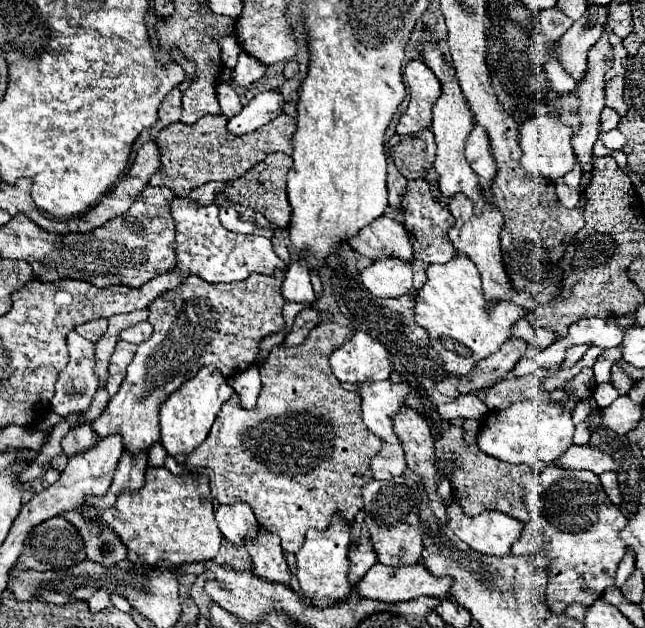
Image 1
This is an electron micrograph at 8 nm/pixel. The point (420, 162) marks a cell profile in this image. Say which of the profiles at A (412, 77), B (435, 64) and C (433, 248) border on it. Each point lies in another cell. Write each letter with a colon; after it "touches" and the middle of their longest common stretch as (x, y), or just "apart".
A: touches (411, 134)
B: touches (436, 147)
C: touches (418, 178)

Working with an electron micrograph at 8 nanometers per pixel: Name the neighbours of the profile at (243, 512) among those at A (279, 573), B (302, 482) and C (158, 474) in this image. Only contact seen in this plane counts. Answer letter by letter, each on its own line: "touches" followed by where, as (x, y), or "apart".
A: touches (253, 538)
B: touches (251, 509)
C: touches (216, 522)

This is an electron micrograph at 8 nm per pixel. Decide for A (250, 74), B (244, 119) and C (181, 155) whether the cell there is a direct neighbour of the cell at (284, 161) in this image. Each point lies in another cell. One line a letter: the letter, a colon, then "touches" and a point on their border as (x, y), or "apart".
A: apart
B: apart
C: touches (260, 161)

